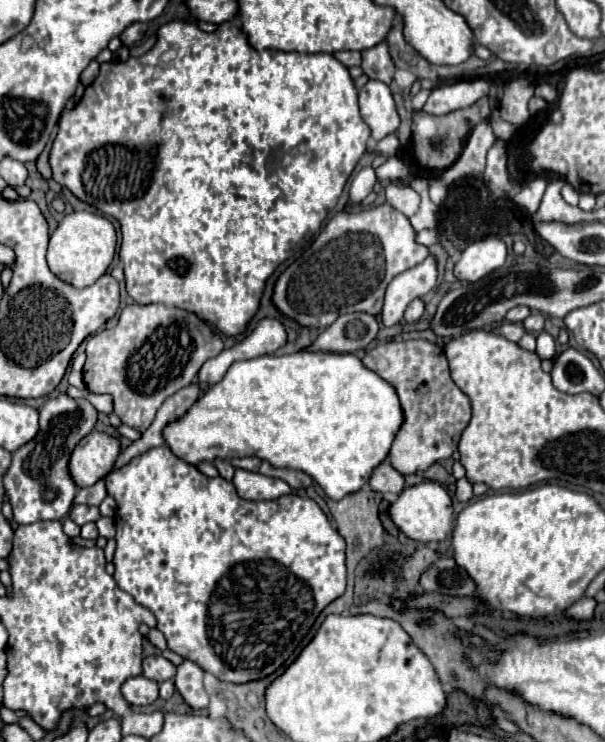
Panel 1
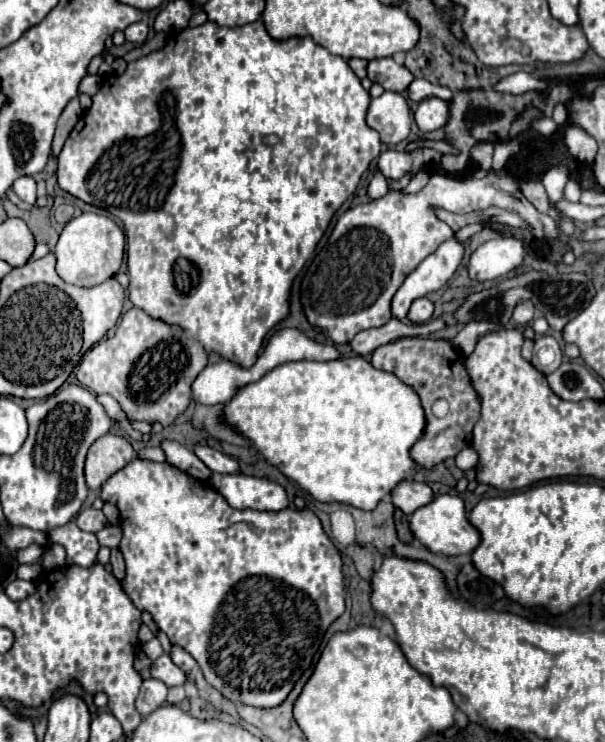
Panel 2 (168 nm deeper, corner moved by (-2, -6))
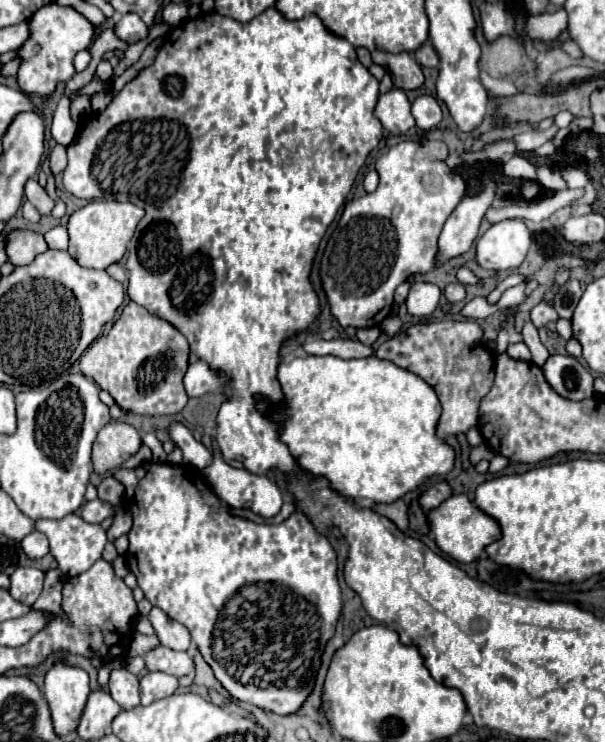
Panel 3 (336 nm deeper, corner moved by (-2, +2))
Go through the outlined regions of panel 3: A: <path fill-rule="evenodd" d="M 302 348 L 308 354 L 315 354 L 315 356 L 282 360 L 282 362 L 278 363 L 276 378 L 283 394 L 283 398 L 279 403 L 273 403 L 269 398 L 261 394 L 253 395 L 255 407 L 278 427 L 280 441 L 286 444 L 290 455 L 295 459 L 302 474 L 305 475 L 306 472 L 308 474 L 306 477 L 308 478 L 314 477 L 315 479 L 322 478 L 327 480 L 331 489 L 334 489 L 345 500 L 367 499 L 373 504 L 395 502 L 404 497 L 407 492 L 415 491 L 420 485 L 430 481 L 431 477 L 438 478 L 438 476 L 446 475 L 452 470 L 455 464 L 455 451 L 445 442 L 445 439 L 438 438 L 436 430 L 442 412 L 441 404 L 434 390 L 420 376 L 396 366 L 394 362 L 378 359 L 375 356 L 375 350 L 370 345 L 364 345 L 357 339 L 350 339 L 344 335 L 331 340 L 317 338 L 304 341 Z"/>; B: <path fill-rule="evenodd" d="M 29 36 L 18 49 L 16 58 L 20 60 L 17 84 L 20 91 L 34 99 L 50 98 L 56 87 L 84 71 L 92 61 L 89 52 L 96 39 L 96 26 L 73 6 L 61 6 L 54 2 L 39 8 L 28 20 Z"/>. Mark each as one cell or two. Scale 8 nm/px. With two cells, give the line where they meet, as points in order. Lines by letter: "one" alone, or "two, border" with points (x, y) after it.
A: two, border (374, 355), (350, 358), (331, 354), (315, 356)
B: two, border (88, 49), (82, 49), (73, 58), (73, 67), (77, 72)

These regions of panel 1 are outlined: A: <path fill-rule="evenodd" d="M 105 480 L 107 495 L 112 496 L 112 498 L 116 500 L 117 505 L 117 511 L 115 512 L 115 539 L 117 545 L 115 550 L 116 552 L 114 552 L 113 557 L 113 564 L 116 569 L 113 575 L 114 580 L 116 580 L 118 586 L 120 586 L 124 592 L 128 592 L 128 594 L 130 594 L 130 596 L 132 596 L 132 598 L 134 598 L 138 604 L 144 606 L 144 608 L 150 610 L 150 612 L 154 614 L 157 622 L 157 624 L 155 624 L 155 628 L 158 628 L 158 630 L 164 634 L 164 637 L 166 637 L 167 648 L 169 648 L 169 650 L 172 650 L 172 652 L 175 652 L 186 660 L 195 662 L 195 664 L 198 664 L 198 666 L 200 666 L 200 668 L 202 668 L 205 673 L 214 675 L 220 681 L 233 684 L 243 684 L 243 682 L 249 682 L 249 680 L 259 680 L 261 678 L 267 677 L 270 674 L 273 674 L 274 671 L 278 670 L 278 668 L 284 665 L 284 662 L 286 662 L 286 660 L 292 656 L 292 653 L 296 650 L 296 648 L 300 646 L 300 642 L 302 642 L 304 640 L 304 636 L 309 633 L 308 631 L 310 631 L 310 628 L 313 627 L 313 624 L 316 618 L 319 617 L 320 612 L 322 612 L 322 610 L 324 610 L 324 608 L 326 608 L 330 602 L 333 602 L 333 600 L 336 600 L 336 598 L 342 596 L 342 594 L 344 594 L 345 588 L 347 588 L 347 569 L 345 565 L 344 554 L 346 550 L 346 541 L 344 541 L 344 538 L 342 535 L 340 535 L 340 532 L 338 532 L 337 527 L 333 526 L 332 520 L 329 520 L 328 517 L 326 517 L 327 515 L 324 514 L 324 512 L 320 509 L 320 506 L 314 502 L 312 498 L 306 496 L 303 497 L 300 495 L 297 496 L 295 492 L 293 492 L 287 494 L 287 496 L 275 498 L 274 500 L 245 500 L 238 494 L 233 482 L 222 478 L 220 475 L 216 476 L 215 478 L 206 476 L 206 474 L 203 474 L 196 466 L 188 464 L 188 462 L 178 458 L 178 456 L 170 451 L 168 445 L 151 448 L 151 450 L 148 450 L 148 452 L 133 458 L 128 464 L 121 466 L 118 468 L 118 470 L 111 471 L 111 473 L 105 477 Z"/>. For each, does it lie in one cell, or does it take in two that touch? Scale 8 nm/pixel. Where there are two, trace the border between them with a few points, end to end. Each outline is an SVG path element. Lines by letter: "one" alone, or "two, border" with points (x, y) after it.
A: one

